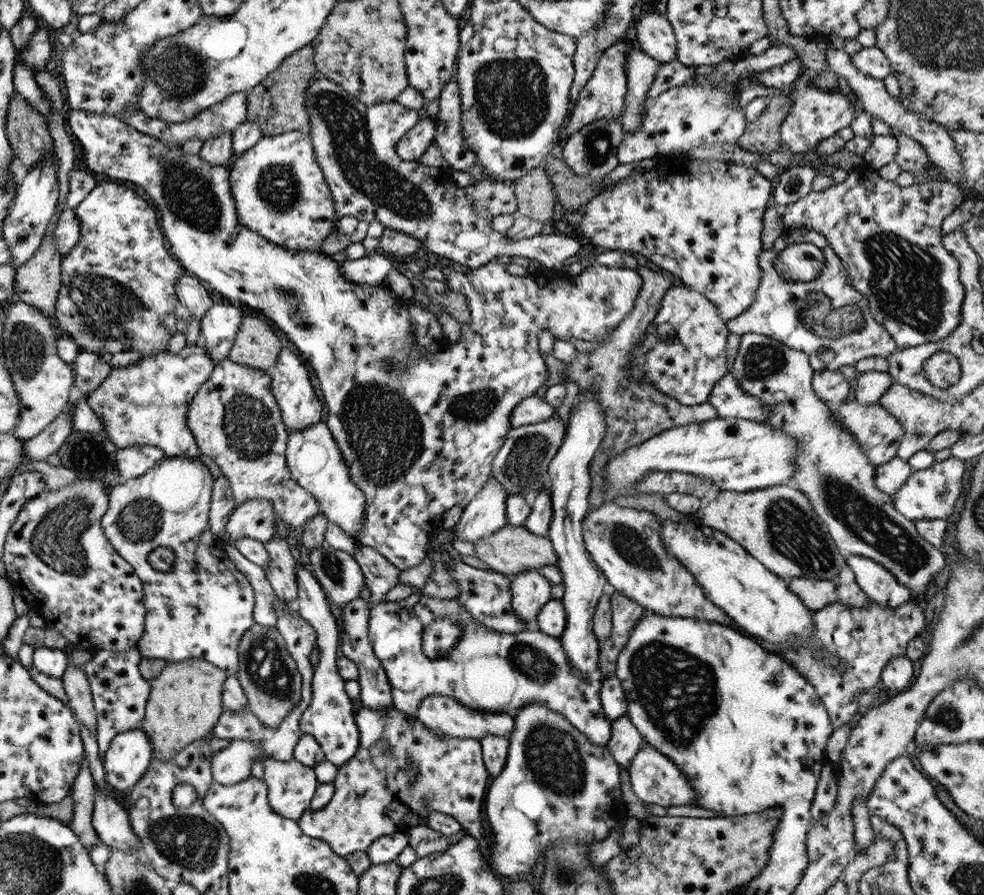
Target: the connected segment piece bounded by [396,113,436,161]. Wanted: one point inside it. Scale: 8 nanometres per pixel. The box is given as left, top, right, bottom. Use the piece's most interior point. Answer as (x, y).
(411, 146)

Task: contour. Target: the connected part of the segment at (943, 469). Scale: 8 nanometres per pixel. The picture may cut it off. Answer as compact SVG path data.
M953 457L944 462L935 462L928 468L913 471L908 481L893 495L893 505L911 521L946 519L954 512L954 506L964 492L965 474L965 462Z

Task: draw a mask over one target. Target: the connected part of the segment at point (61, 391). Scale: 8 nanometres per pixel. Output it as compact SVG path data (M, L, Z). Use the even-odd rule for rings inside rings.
M17 299L6 303L5 310L2 348L6 370L10 372L14 390L20 398L19 417L12 434L26 442L47 428L64 411L70 400L70 388L75 385L75 374L72 364L58 356L58 330L52 328L50 316L44 316L37 308Z

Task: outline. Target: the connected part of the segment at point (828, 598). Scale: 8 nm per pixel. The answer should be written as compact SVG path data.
M804 576L792 578L788 584L788 588L802 603L811 611L824 608L826 605L838 601L838 593L836 593L836 580L810 580Z

